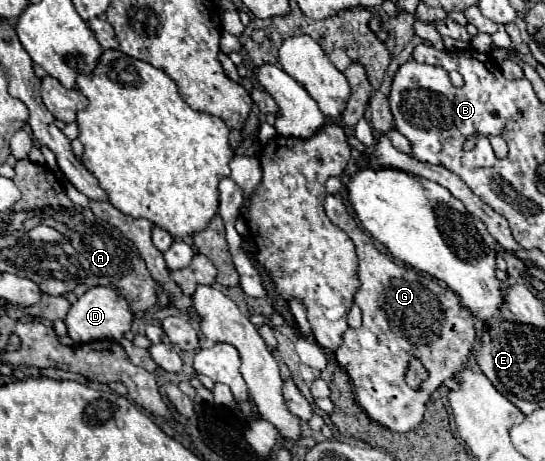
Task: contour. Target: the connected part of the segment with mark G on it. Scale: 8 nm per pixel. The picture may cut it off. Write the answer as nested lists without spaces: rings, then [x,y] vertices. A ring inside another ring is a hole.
[[[339,193],[325,197],[325,213],[351,237],[353,243],[357,243],[357,275],[361,279],[355,303],[363,313],[363,325],[359,329],[345,331],[335,357],[355,385],[357,403],[373,421],[397,433],[413,431],[421,425],[427,399],[445,385],[445,381],[453,379],[461,367],[465,367],[465,361],[477,341],[473,317],[459,305],[457,297],[447,287],[435,283],[431,275],[419,275],[411,267],[397,265],[389,255],[381,253],[375,247],[373,237],[359,227],[353,215],[349,215]],[[411,353],[429,371],[429,379],[419,391],[405,383]]]

